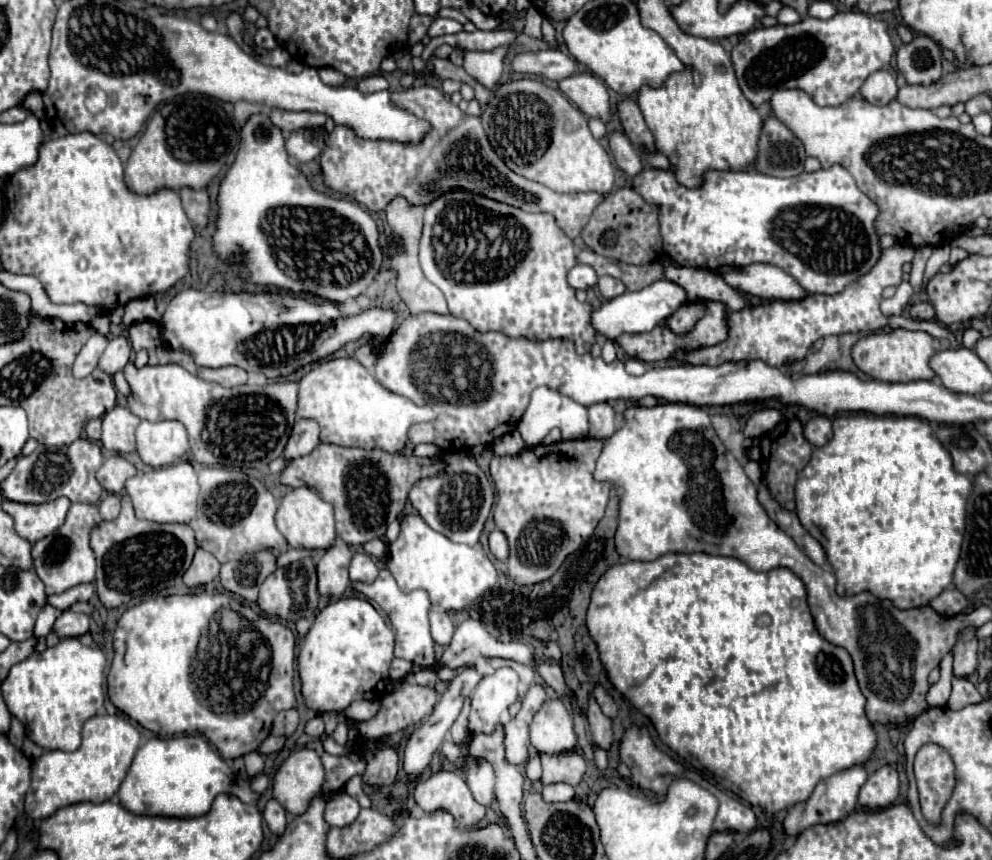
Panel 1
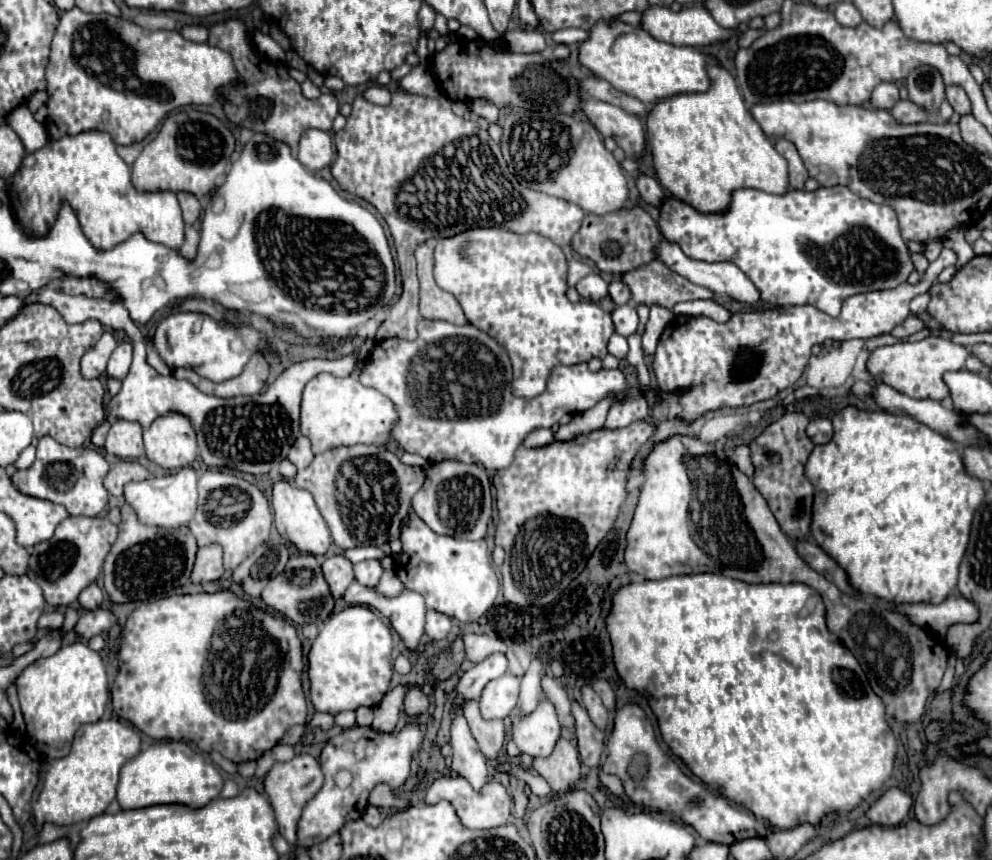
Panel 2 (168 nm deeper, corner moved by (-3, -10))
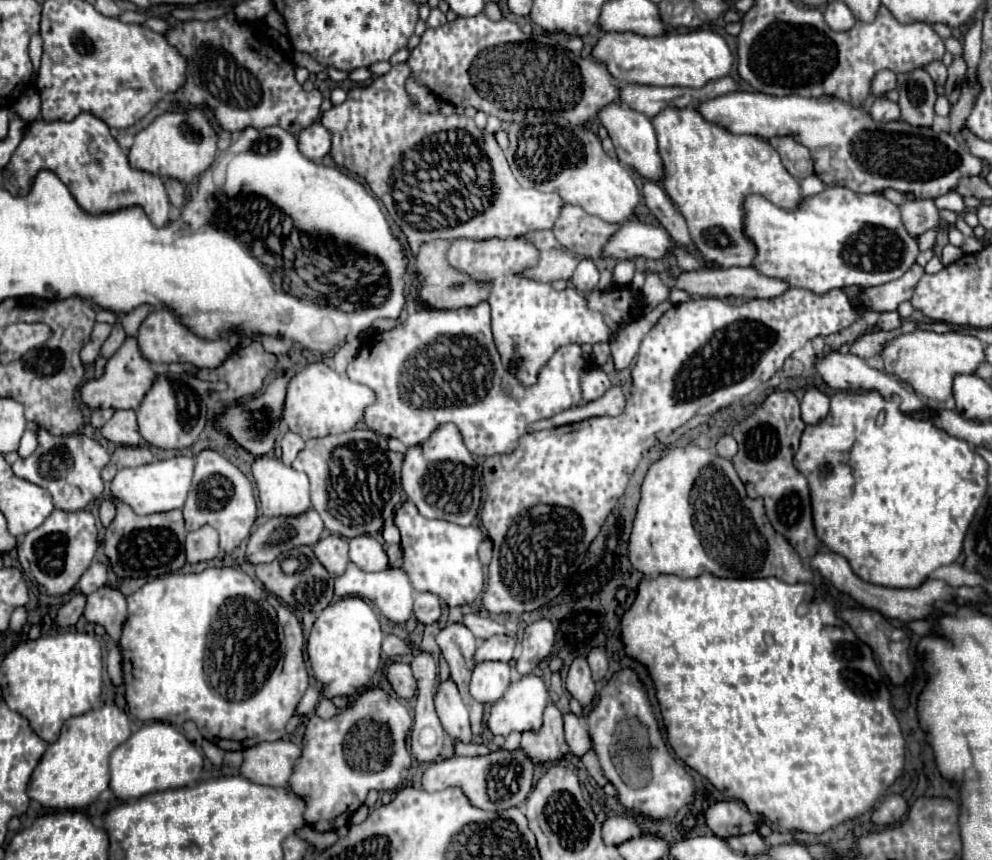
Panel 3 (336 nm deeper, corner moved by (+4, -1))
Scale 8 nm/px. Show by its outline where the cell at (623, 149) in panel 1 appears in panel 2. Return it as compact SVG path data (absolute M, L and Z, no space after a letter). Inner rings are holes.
M640 176L638 178L638 190L642 194L642 200L648 202L648 204L652 204L652 206L656 206L656 208L660 208L662 198L666 196L666 192L658 184L658 180L654 180L650 176Z

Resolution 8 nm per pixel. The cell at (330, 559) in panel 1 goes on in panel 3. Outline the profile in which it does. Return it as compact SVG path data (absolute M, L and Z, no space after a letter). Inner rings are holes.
M327 535L321 537L321 541L313 547L315 557L321 561L321 565L325 565L325 569L333 575L339 577L341 573L345 573L347 565L349 565L349 557L347 557L347 541L341 535Z

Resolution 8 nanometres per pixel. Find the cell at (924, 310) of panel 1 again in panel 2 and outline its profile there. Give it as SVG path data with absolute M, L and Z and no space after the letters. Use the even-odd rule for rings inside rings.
M910 314L910 316L902 322L902 326L896 326L890 334L892 334L892 336L896 336L896 338L906 340L908 336L912 336L914 332L918 332L918 330L922 330L922 328L924 328L924 322L922 322L918 316Z

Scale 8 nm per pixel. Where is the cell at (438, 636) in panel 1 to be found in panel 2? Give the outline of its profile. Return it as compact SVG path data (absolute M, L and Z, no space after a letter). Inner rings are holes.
M428 610L426 612L426 634L438 642L446 638L448 632L450 632L450 618L436 610Z

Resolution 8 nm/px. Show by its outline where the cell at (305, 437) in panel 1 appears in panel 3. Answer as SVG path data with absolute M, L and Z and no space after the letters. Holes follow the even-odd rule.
M287 431L285 437L283 437L283 441L281 441L281 449L283 449L281 461L285 465L291 465L303 447L305 447L305 441L301 439L301 435L297 435L293 431Z

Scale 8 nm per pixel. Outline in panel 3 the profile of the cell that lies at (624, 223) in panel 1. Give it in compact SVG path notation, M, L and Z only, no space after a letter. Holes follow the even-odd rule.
M565 205L555 221L553 233L569 251L593 261L601 261L605 259L603 249L617 229L621 229L621 225L609 225L599 217L587 215L581 207Z

